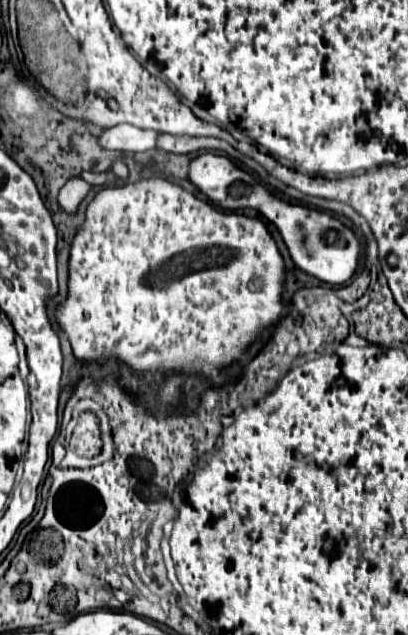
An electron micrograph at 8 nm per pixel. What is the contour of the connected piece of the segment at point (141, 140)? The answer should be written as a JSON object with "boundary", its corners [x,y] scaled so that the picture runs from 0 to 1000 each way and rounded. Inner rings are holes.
{"boundary":[[[282,197],[248,209],[243,228],[267,238],[297,238],[297,241],[336,241],[360,238],[380,231],[385,206],[341,203],[326,197]]]}

